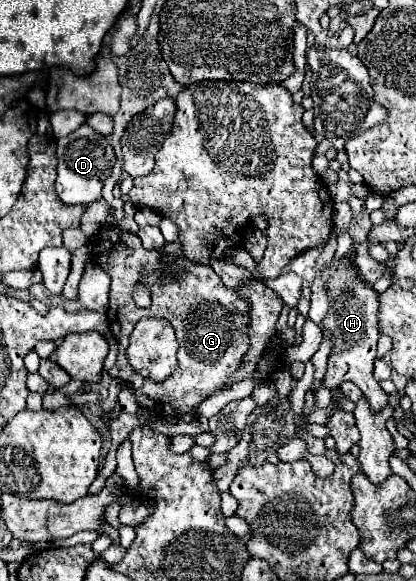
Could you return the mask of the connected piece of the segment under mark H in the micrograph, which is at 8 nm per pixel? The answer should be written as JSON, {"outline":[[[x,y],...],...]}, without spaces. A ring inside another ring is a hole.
{"outline":[[[346,253],[340,261],[336,261],[332,279],[326,287],[332,295],[334,309],[324,317],[322,327],[326,327],[332,333],[334,347],[328,357],[328,369],[326,369],[324,383],[329,390],[339,387],[341,381],[356,383],[362,389],[362,393],[370,405],[370,411],[380,413],[388,405],[388,395],[372,375],[374,359],[376,359],[376,341],[380,337],[378,293],[372,289],[372,285],[366,285],[356,277],[356,271],[352,269],[352,263],[350,263],[350,253]]]}

